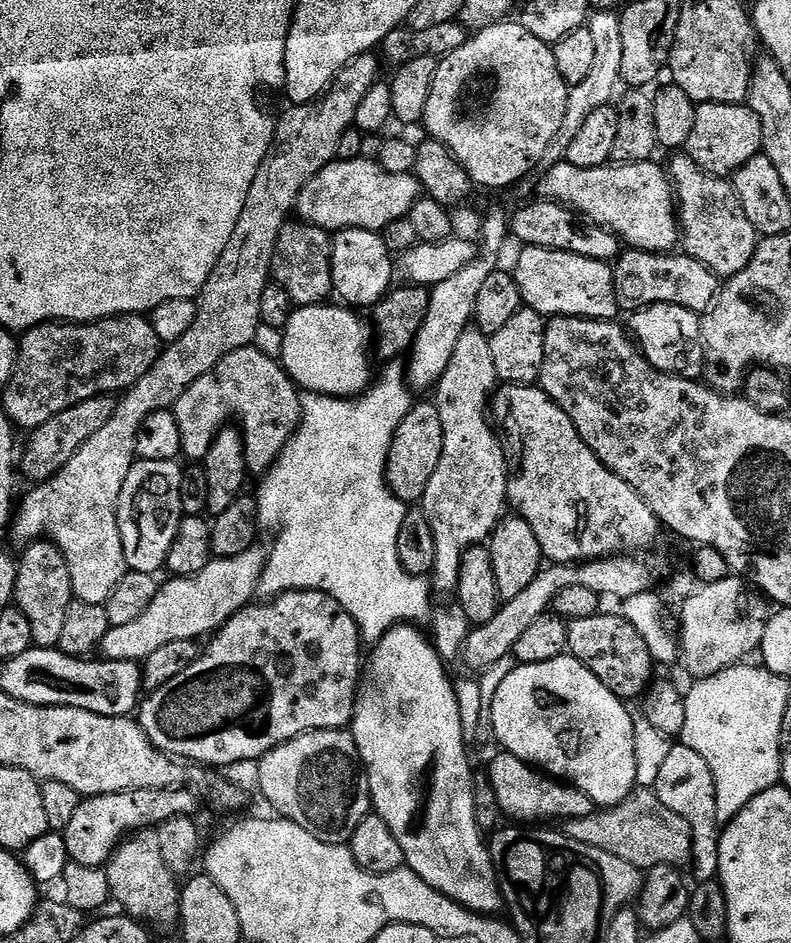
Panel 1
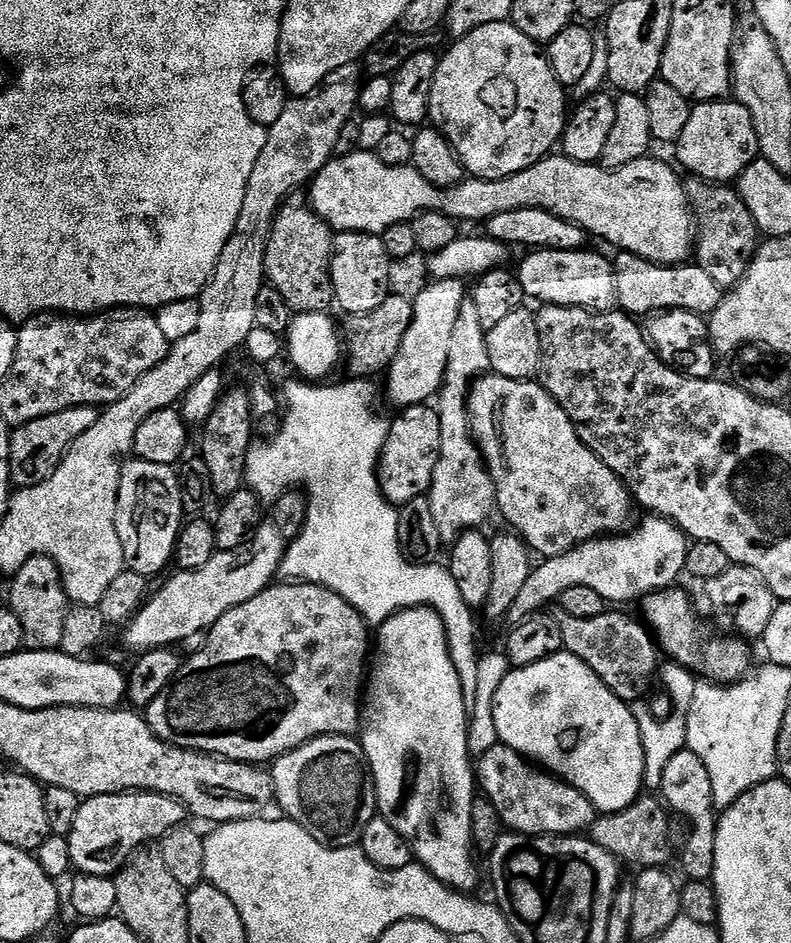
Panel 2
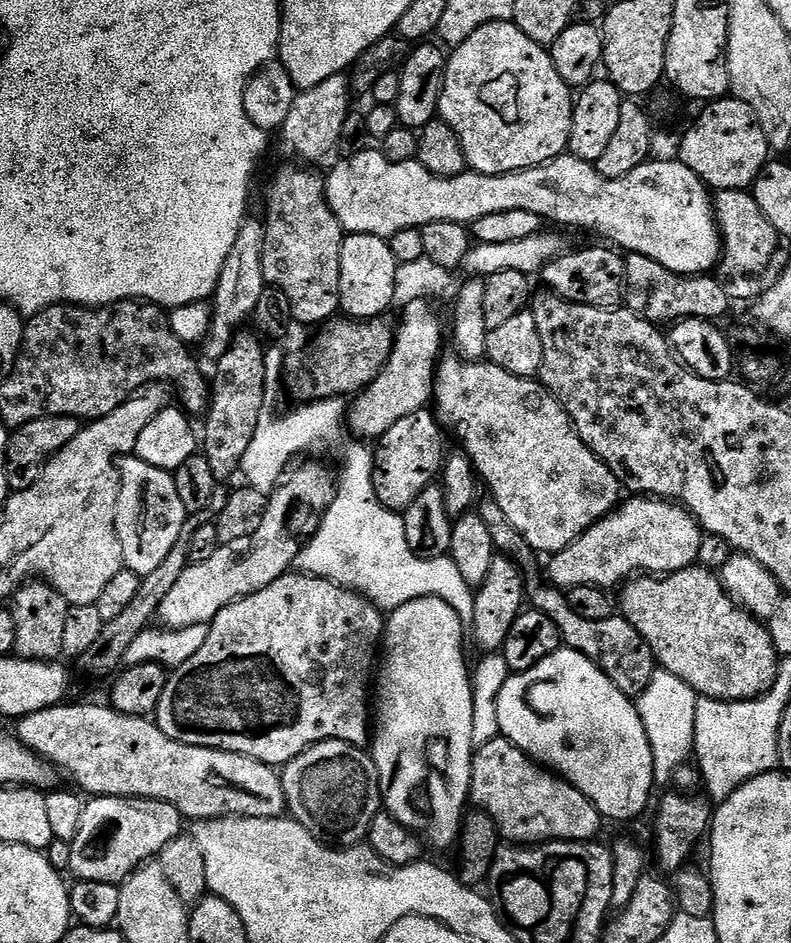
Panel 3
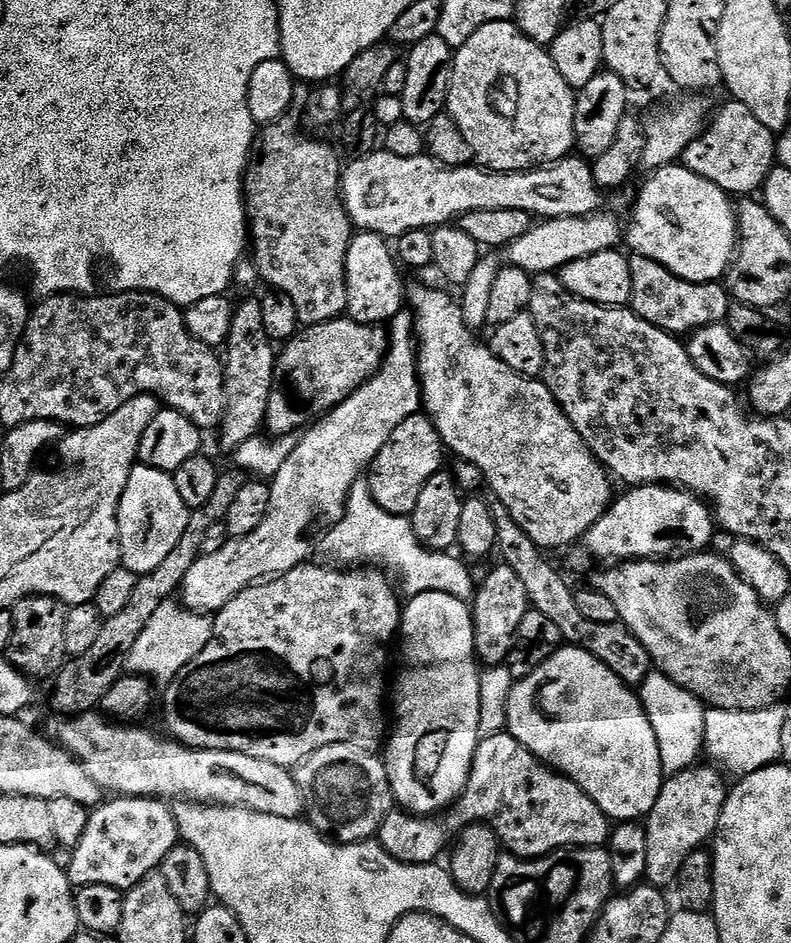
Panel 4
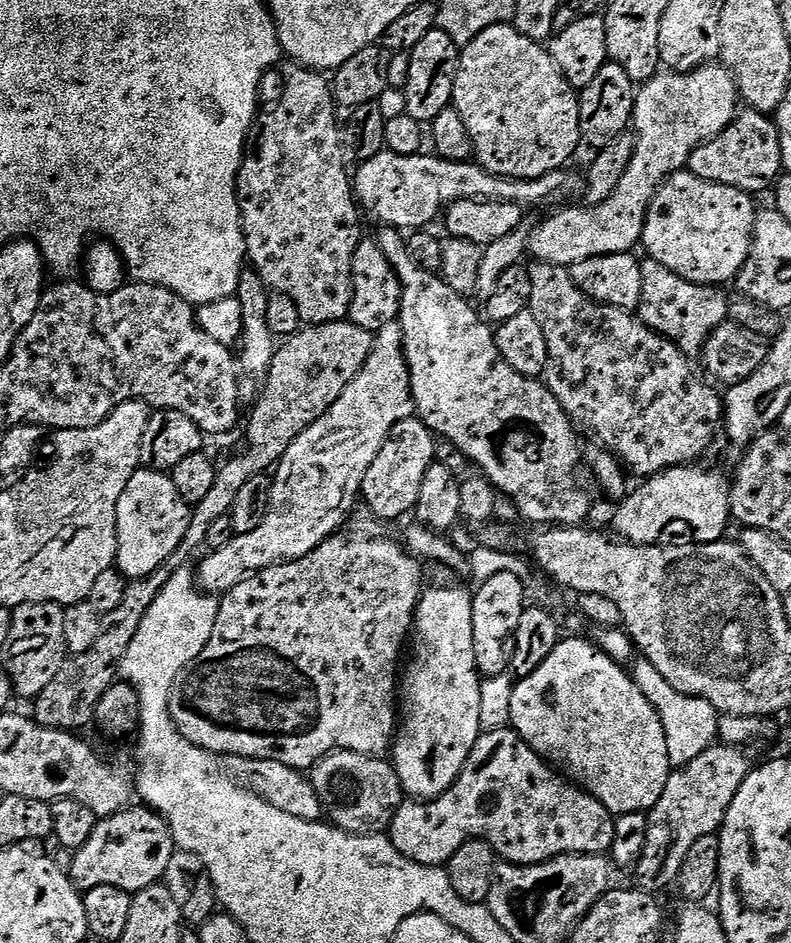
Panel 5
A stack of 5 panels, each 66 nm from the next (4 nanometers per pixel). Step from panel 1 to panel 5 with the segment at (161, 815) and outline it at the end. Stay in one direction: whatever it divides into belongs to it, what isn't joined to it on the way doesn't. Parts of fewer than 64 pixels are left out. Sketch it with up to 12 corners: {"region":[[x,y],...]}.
{"region":[[147,806],[103,817],[66,871],[135,894],[178,850]]}

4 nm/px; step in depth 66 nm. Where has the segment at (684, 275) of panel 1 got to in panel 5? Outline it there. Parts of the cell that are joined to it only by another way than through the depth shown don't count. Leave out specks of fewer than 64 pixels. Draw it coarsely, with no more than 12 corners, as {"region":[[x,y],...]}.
{"region":[[641,259],[639,320],[684,356],[728,320],[729,293]]}

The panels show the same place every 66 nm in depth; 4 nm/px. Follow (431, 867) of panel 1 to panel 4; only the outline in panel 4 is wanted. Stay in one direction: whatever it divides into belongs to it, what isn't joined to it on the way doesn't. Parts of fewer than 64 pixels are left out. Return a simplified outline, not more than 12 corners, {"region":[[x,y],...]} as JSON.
{"region":[[411,597],[382,759],[436,816],[481,741],[469,601]]}

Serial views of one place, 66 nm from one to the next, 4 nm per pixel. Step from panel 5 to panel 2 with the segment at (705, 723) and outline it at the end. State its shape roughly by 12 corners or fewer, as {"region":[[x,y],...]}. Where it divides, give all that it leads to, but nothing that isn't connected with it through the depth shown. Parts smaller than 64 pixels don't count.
{"region":[[681,664],[658,672],[676,713],[659,720],[647,699],[630,704],[644,747],[644,788],[660,790],[686,748],[697,677]]}

